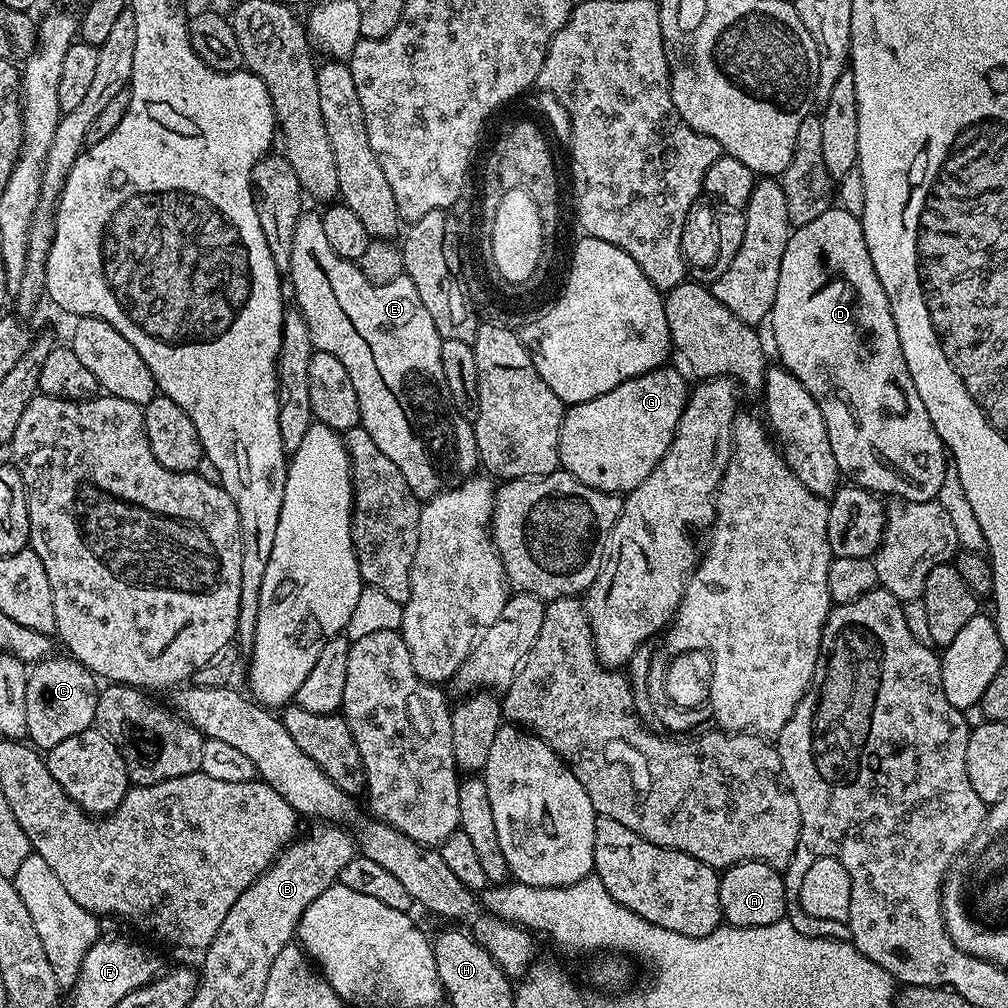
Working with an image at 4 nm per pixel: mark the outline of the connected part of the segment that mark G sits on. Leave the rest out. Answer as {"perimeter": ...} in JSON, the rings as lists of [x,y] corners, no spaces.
{"perimeter":[[[661,366],[654,372],[647,372],[644,376],[635,376],[633,380],[619,384],[612,392],[602,394],[598,398],[590,398],[581,404],[571,405],[565,411],[564,421],[560,427],[560,462],[563,471],[569,472],[574,478],[578,478],[586,486],[597,488],[600,492],[615,492],[617,494],[627,494],[633,492],[642,481],[653,472],[658,466],[660,459],[667,454],[668,448],[672,445],[672,439],[676,433],[676,427],[680,421],[680,415],[684,413],[684,404],[688,401],[690,395],[689,385],[684,385],[684,380],[675,372],[674,369],[668,368],[669,366]]]}

